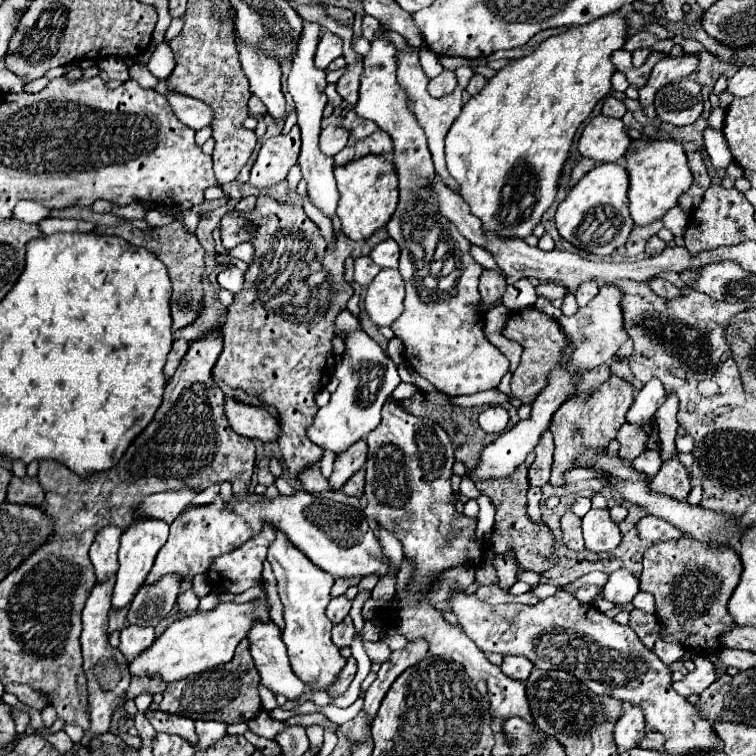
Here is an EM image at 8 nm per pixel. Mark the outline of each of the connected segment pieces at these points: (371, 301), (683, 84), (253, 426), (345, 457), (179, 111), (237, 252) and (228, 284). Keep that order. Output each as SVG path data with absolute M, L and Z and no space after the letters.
M382 269L366 291L366 311L376 325L392 325L402 313L404 279L398 269Z
M694 79L672 81L654 95L654 107L664 123L692 125L702 113L702 85Z
M226 397L224 401L224 415L228 417L230 427L250 439L260 441L276 441L280 435L278 421L264 409L256 405L246 405L234 397Z
M358 441L356 445L352 445L352 449L348 449L348 453L342 453L340 457L336 457L334 461L334 473L328 479L328 485L338 491L366 461L368 455L368 445L366 441Z
M168 91L166 95L174 115L188 127L192 127L194 131L208 127L212 123L212 109L208 109L208 105L204 105L202 101L196 101L192 97Z
M242 243L231 249L229 253L231 256L250 264L254 256L254 248L250 243Z
M232 265L232 267L228 267L226 271L224 271L224 269L220 271L218 283L220 283L220 287L224 287L224 289L228 289L228 291L238 293L240 287L242 287L242 283L244 283L244 273L242 273L238 267Z

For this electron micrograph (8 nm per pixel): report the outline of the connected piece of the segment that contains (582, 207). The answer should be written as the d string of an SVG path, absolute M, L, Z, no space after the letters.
M620 163L596 165L570 189L566 199L558 205L556 227L560 235L586 253L608 257L612 251L616 251L620 245L628 241L630 231L634 227L634 221L628 213L626 193L628 193L628 173Z

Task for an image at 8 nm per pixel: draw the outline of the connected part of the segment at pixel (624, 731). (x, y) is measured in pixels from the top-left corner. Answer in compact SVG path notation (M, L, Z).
M626 705L624 715L616 723L616 731L614 731L618 753L626 753L638 747L646 735L644 727L646 723L644 723L644 715L640 713L640 709L636 709L636 705Z

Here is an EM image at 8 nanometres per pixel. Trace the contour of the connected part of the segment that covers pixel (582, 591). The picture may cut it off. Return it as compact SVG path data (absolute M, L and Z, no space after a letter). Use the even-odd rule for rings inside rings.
M584 585L584 587L580 587L580 589L576 589L574 591L574 597L578 599L578 601L582 601L582 603L590 603L596 595L598 595L598 587L596 585Z

